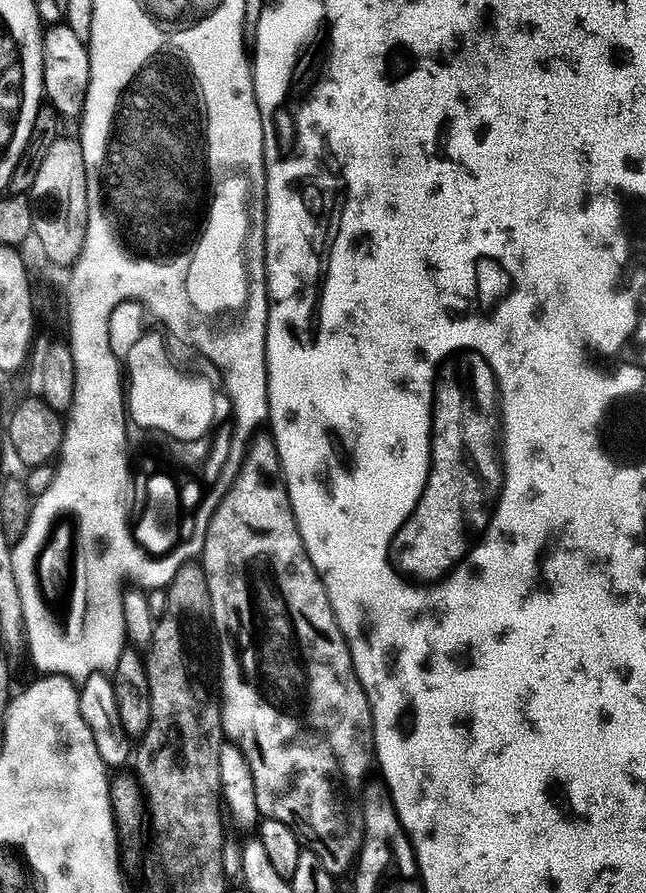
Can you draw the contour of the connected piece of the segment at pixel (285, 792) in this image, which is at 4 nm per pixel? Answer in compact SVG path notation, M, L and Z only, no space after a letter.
M257 431L249 441L244 461L230 490L226 490L222 502L218 502L210 518L202 551L202 563L206 574L206 586L210 590L212 627L218 641L218 691L224 735L227 743L238 746L246 762L250 762L250 774L254 774L254 798L258 802L261 817L286 822L290 830L294 830L294 834L300 839L301 845L307 851L314 853L322 862L322 866L326 866L328 872L339 874L347 868L349 871L360 855L360 844L364 841L364 826L359 819L352 820L352 792L348 788L359 789L365 779L364 774L368 766L372 766L374 762L370 702L362 690L362 682L358 682L358 674L352 665L348 642L344 639L342 630L334 618L330 598L326 598L326 586L322 586L322 578L314 570L306 554L306 546L302 546L302 534L298 534L298 526L294 522L294 510L290 506L288 497L288 488L284 485L284 475L280 472L276 443L267 431Z

